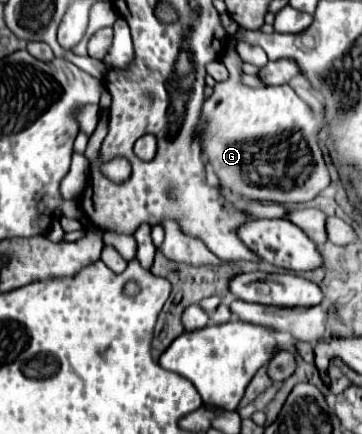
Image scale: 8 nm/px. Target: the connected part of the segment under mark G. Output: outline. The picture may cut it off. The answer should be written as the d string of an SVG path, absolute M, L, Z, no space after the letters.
M234 47L224 53L222 61L230 71L230 79L216 83L214 93L206 99L206 129L198 131L202 153L214 169L220 189L230 189L232 193L258 201L312 201L330 185L328 167L316 141L322 125L290 85L256 89L242 85L242 59Z

